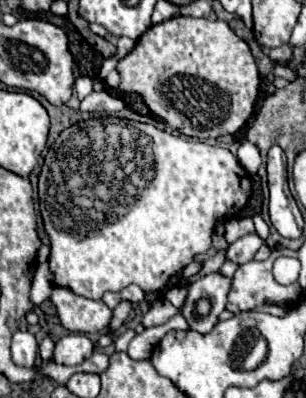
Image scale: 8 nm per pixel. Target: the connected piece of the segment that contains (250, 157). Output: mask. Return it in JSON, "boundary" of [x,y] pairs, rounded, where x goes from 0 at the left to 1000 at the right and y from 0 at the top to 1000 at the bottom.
{"boundary":[[[801,357],[801,362],[781,367],[781,377],[775,377],[775,397],[781,397],[788,417],[794,417],[814,437],[833,437],[833,432],[846,427],[846,417],[853,417],[846,377],[840,377],[840,367],[820,362],[820,357]]]}

